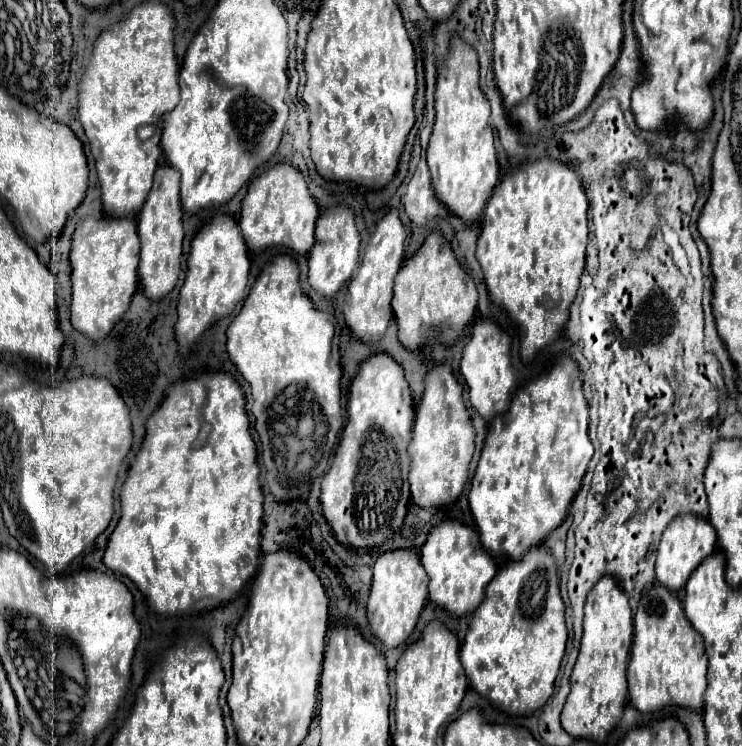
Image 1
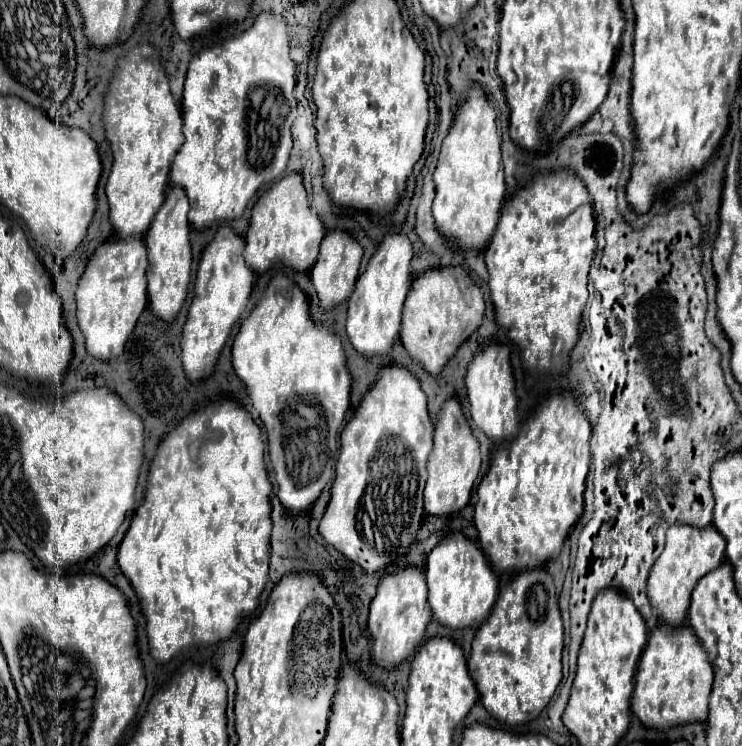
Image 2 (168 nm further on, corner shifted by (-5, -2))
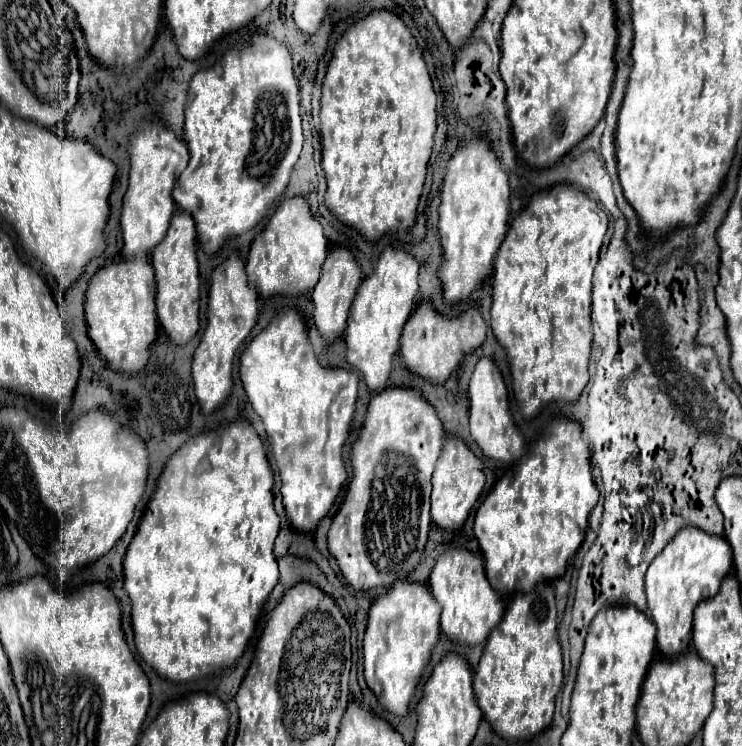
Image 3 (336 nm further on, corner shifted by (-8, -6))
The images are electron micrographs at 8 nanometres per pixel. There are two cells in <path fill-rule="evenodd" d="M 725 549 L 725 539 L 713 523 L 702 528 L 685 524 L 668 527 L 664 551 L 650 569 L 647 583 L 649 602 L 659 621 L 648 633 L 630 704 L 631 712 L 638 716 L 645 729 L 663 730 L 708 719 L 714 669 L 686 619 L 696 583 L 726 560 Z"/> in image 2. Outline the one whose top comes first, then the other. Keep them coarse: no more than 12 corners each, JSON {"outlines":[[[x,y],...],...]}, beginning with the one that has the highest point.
{"outlines":[[[713,523],[668,527],[650,569],[659,621],[686,624],[696,583],[726,560]],[[658,621],[631,712],[645,729],[706,721],[710,658],[689,625]]]}

